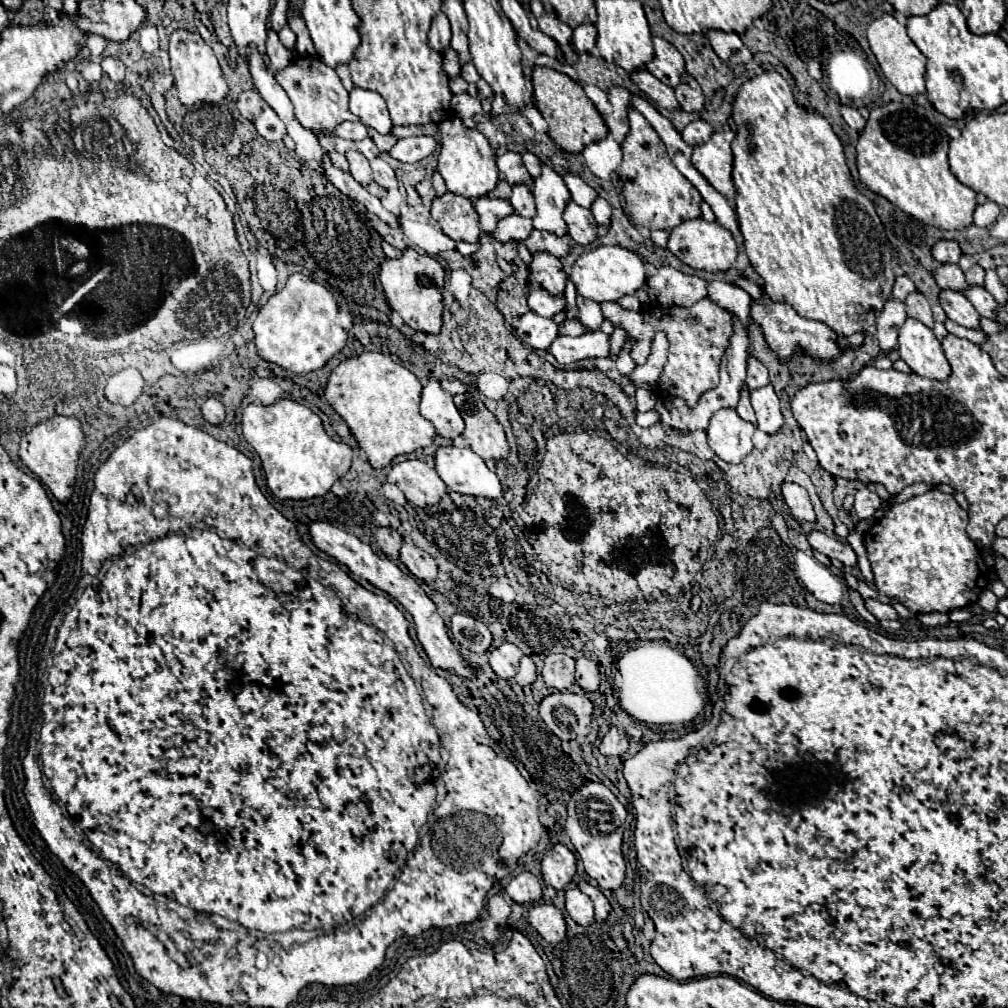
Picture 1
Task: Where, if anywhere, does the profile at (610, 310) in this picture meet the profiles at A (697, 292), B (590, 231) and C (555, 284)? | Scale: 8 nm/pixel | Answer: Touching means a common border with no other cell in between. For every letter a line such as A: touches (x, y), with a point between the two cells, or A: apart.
A: touches (678, 304)
B: apart
C: apart

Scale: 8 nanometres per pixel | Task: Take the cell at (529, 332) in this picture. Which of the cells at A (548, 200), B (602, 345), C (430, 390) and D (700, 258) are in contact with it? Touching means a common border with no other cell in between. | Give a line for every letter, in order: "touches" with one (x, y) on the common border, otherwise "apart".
A: apart
B: touches (553, 341)
C: apart
D: apart

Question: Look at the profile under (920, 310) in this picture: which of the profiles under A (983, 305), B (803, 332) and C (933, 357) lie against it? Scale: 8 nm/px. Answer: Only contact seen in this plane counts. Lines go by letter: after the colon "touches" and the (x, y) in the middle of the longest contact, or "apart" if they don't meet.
A: apart
B: apart
C: touches (920, 321)

